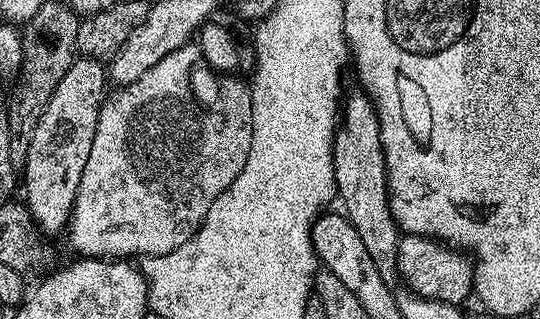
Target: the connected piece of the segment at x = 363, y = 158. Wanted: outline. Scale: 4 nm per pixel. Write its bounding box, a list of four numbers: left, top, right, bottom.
[333,95,403,286]

